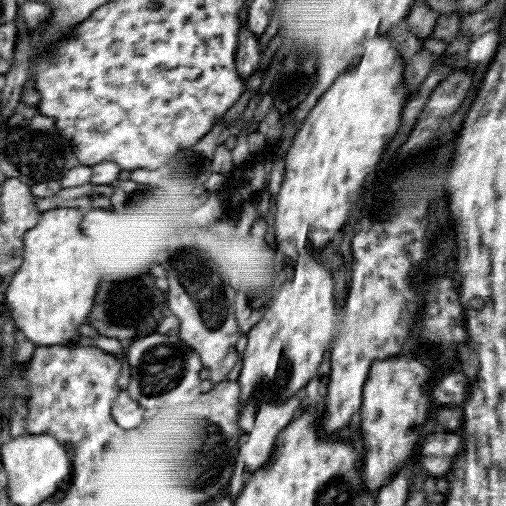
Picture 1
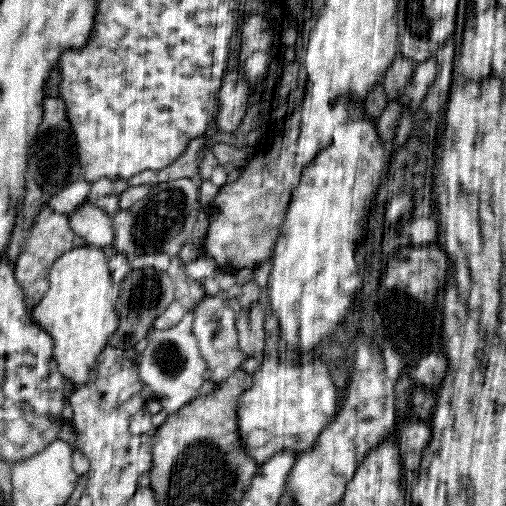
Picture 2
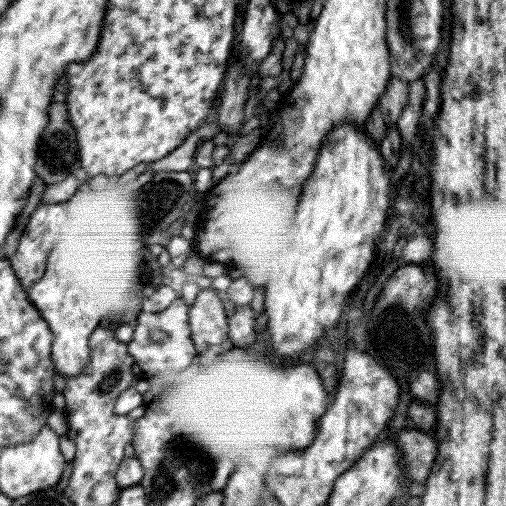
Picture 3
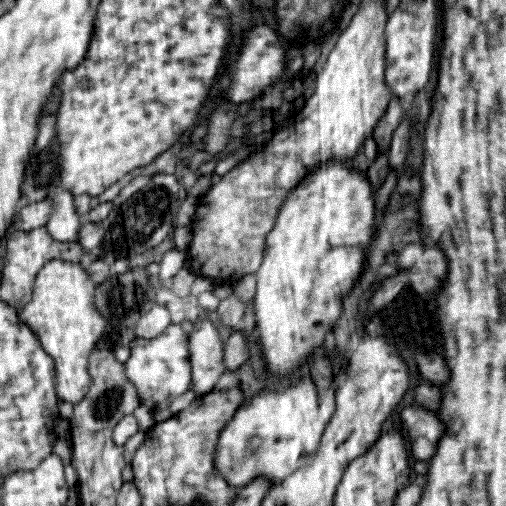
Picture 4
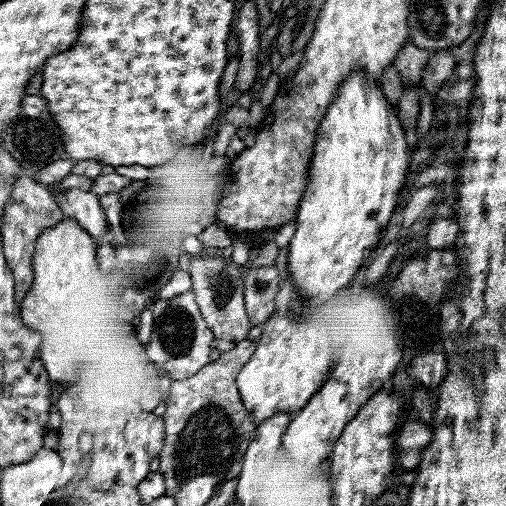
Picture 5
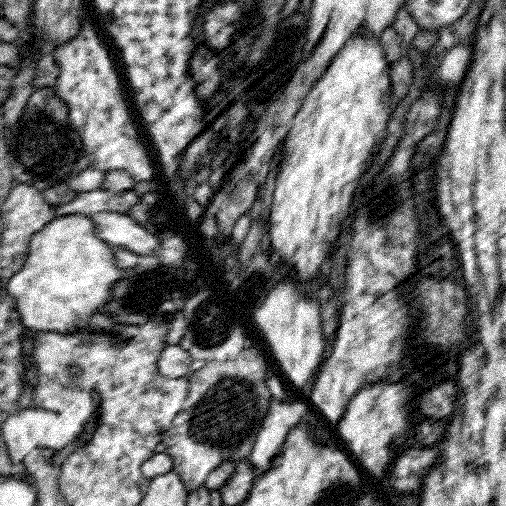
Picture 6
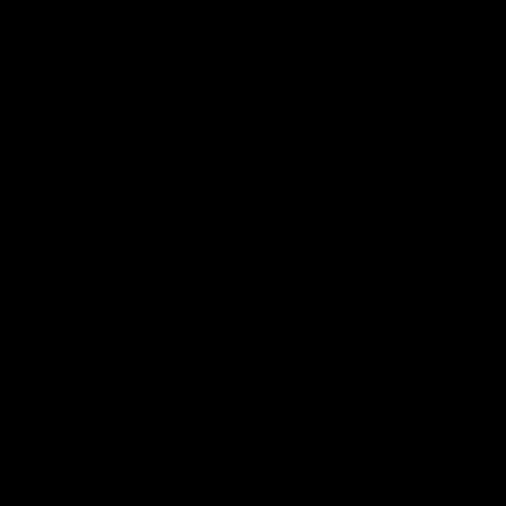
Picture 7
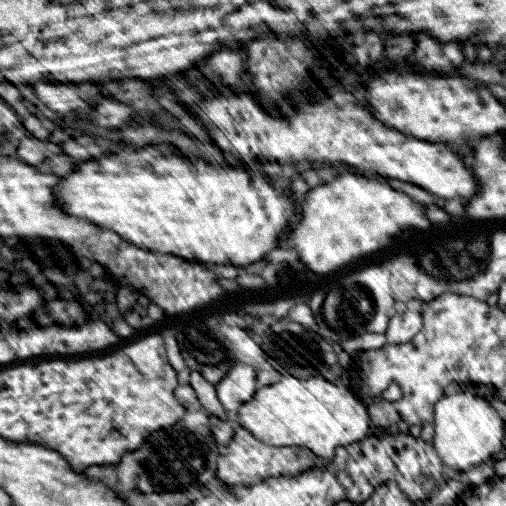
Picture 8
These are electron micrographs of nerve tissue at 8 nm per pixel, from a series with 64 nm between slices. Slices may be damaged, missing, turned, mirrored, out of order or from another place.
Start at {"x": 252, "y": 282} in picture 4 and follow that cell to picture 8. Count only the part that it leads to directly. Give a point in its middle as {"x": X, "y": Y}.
{"x": 224, "y": 271}

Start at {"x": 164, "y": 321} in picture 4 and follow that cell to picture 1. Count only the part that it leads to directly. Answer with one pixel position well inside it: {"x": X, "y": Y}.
{"x": 171, "y": 326}

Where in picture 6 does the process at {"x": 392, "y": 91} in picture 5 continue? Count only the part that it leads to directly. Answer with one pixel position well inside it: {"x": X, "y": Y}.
{"x": 390, "y": 44}

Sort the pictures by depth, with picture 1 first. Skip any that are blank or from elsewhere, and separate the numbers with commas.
1, 6, 8, 5, 2, 3, 4

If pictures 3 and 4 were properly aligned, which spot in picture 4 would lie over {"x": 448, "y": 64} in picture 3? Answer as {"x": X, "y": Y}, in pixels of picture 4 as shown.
{"x": 442, "y": 66}

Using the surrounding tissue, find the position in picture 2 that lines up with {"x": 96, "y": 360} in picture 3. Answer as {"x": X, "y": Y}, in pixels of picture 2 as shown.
{"x": 108, "y": 380}

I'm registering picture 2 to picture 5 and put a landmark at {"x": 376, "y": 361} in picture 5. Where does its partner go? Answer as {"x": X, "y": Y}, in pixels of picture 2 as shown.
{"x": 385, "y": 396}

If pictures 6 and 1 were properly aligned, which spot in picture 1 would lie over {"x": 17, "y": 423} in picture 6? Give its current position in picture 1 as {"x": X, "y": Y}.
{"x": 15, "y": 450}

